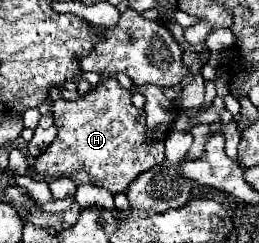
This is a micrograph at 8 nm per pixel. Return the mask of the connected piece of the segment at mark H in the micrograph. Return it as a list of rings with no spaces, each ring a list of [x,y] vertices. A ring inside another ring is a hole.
[[[107,79],[105,83],[97,85],[95,91],[87,93],[85,97],[77,101],[65,101],[59,99],[53,103],[53,119],[57,127],[57,139],[51,143],[51,147],[41,153],[37,159],[33,159],[33,169],[43,175],[51,177],[65,177],[73,171],[87,171],[97,185],[109,189],[113,195],[127,191],[127,185],[143,171],[159,165],[165,159],[165,147],[163,141],[155,141],[155,147],[147,147],[147,129],[145,129],[145,111],[137,109],[131,103],[131,91],[121,89],[115,79]]]

